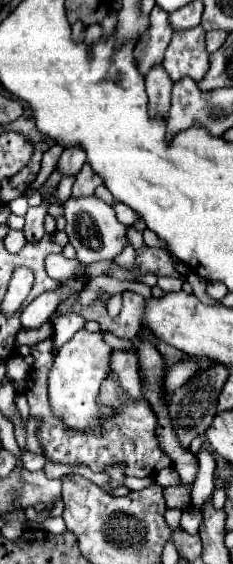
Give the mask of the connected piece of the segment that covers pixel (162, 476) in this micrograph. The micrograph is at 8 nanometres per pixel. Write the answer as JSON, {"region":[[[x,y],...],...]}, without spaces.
{"region":[[[162,469],[156,475],[156,483],[162,487],[178,487],[180,485],[180,477],[176,477],[174,469]]]}

